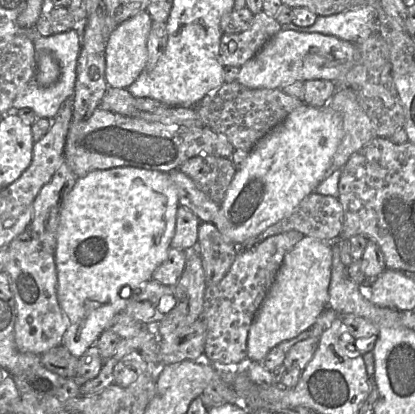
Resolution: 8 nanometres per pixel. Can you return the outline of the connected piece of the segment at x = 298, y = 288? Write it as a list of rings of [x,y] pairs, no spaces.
[[[304,236],[286,253],[273,284],[250,325],[247,338],[247,357],[245,360],[248,360],[248,362],[262,361],[272,348],[283,341],[297,337],[314,325],[323,310],[328,307],[331,267],[332,243],[312,236]]]

